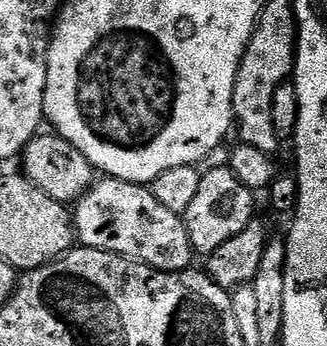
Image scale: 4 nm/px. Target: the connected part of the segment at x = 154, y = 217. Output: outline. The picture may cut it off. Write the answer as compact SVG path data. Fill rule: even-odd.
M115 177L95 180L88 192L73 206L72 216L77 240L85 248L131 257L133 261L143 261L163 273L180 273L189 270L193 266L190 264L196 260L183 214L168 211L168 207L164 207L164 203L156 199L153 188L145 185L137 185L131 181L117 181Z

